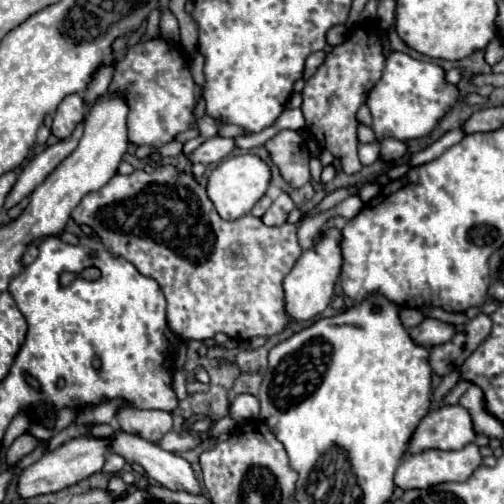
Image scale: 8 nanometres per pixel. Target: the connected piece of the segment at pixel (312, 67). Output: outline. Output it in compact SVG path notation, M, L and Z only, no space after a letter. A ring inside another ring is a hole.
M324 50L314 52L312 56L308 56L308 60L306 60L306 68L304 68L304 80L308 80L308 78L318 70L318 66L324 62L324 56L326 56Z

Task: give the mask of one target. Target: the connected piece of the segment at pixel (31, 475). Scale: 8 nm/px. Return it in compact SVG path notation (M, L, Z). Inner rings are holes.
M80 436L80 438L72 438L72 440L64 442L60 448L44 454L38 462L34 462L26 470L22 470L22 474L18 476L18 496L32 498L38 494L56 492L56 490L76 484L78 480L102 470L104 454L108 452L108 448L110 448L110 440L92 438L92 436Z

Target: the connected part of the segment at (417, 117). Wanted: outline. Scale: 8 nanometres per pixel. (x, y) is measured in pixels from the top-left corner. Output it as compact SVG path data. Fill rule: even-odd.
M392 52L386 58L384 74L374 84L368 96L368 108L372 114L372 132L378 136L370 144L358 144L358 156L362 166L374 164L380 158L380 142L384 138L422 138L426 136L460 100L460 92L454 84L446 82L446 70L432 62L416 60L404 52Z

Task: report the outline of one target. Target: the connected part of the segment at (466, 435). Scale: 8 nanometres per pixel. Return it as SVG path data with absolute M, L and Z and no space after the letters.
M460 404L456 406L442 406L438 410L428 412L422 422L418 424L410 446L408 454L416 454L428 448L436 450L460 450L466 444L474 442L476 432L472 426L470 412L462 408Z

